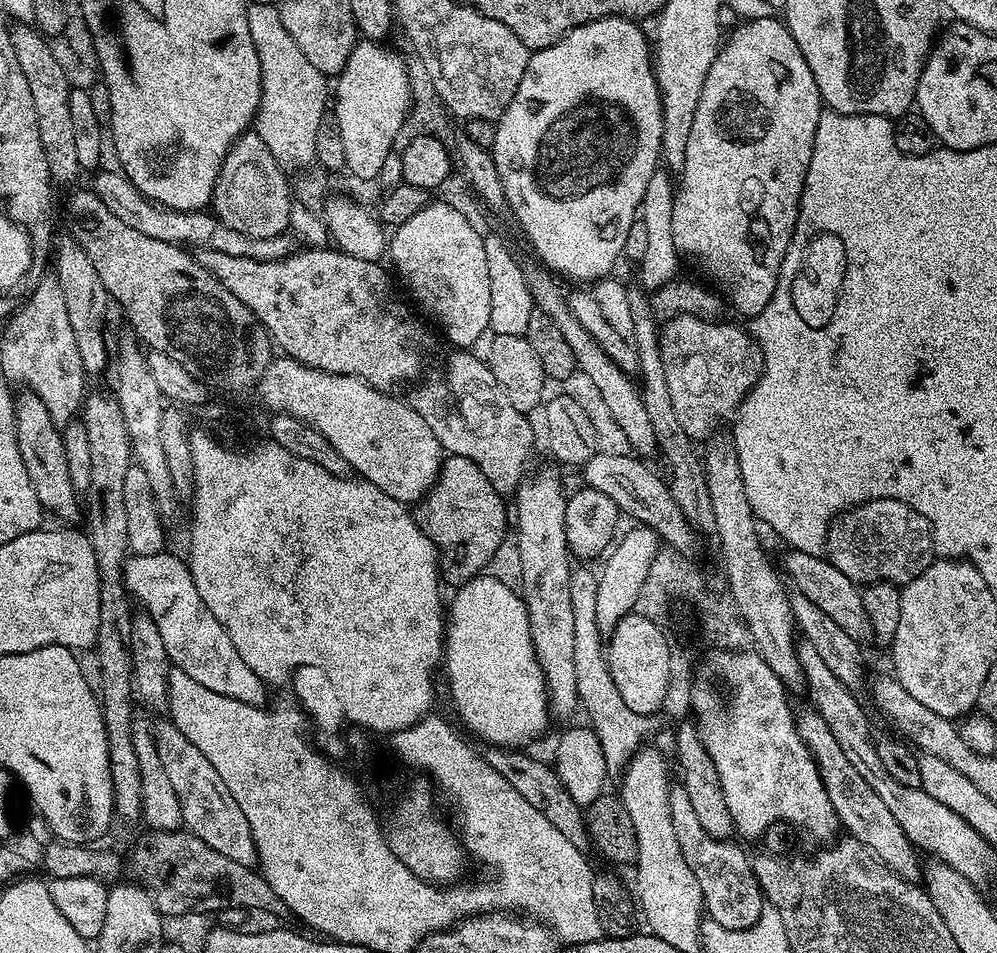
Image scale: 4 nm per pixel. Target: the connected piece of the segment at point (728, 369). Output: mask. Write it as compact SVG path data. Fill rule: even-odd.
M673 315L659 331L662 370L666 370L666 390L670 390L674 418L694 442L711 437L712 427L719 420L735 417L744 396L759 382L764 368L762 350L747 327L716 323L720 322Z

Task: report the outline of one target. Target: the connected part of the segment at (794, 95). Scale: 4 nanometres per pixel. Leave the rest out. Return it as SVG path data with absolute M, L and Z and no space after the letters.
M769 14L766 18L737 23L737 28L729 36L727 33L726 39L721 43L720 50L706 74L706 82L702 82L698 110L694 110L694 126L690 126L690 142L686 142L686 162L684 169L678 174L678 183L674 188L672 225L677 252L684 258L688 259L689 256L713 280L711 283L718 289L719 295L727 303L729 300L745 318L754 317L762 309L769 307L776 295L776 279L784 256L788 252L788 243L794 238L796 219L802 210L800 196L804 192L804 179L806 170L810 166L810 158L814 150L814 134L818 130L822 111L820 91L814 82L814 74L810 74L810 66L806 66L806 58L802 58L802 50L798 50L798 42L794 42L794 34L790 34L783 19L776 17L775 20L775 17Z

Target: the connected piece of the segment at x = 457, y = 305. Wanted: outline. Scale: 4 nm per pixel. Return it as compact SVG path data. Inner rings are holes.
M429 202L426 207L422 210L418 210L418 214L414 214L414 218L407 220L405 224L399 225L395 229L396 232L391 233L390 236L390 260L396 263L396 268L400 271L400 276L402 279L408 283L408 288L412 291L412 296L433 316L434 319L440 323L440 328L444 331L444 336L449 340L450 343L456 344L457 349L468 350L473 346L471 344L476 344L480 339L483 341L485 339L484 332L489 331L488 323L490 322L490 269L486 267L486 250L484 249L484 236L481 233L476 233L476 228L455 208L452 204L436 204L436 202Z

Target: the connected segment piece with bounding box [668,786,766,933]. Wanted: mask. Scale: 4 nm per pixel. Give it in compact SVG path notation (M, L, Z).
M672 786L668 789L670 818L673 819L675 837L679 849L686 860L686 865L693 871L701 888L703 911L717 924L717 929L729 933L743 932L760 921L760 914L766 902L762 897L760 883L752 873L752 860L731 839L719 840L710 838L706 830L698 823L698 817L690 807L690 798L686 798L683 786Z

